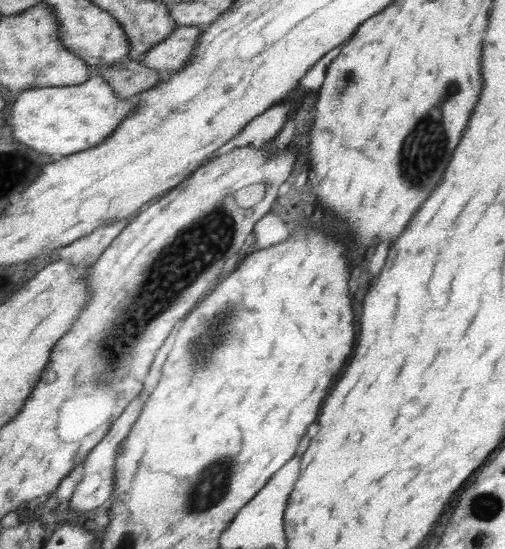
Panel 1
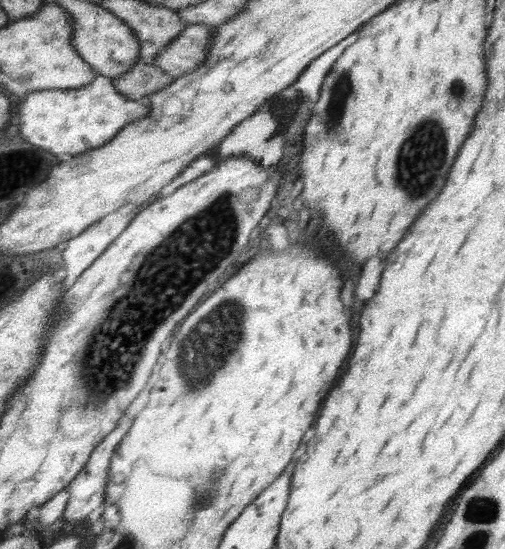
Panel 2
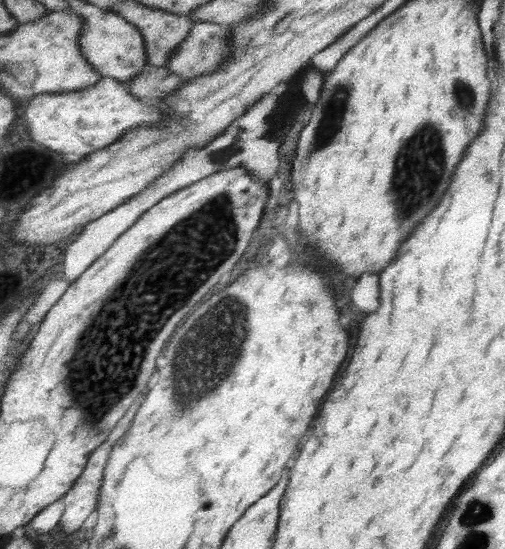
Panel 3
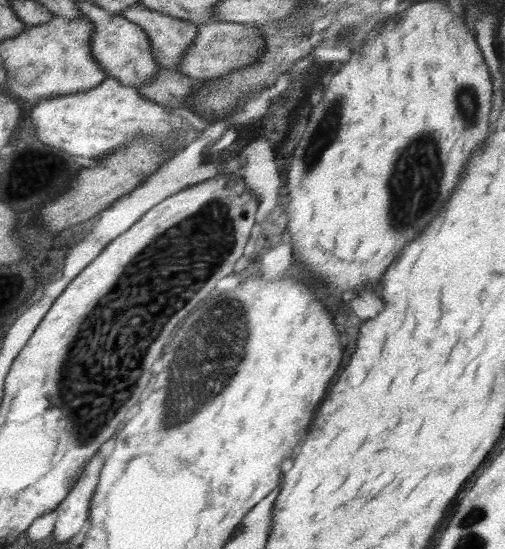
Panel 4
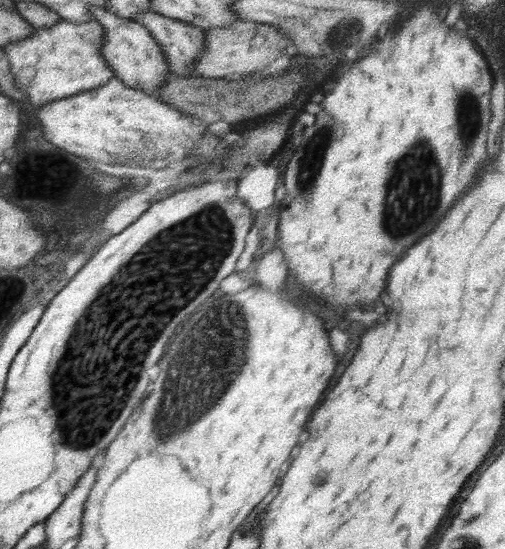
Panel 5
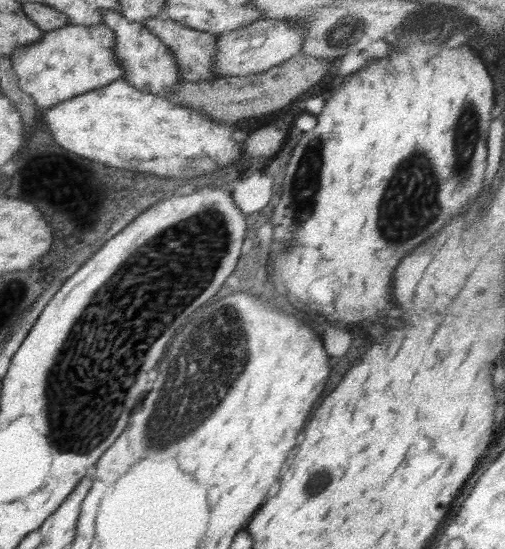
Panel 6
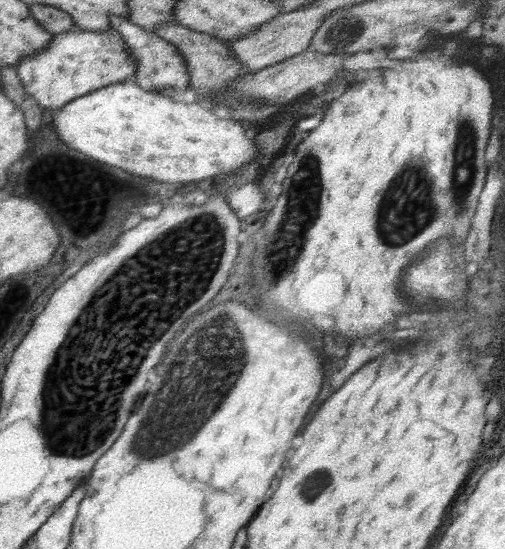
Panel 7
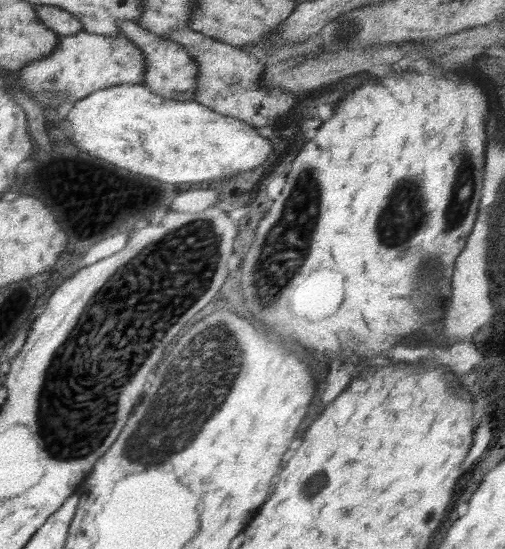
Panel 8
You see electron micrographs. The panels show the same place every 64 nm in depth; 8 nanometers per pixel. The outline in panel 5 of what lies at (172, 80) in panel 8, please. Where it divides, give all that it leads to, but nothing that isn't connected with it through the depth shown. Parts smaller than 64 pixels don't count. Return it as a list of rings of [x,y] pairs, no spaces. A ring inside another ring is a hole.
[[[93,6],[89,11],[93,14],[93,20],[97,20],[102,25],[104,36],[101,55],[105,58],[107,66],[114,71],[115,77],[126,86],[148,92],[148,94],[152,94],[161,87],[166,77],[169,77],[172,72],[167,65],[162,47],[150,31],[138,22],[122,18],[106,8]]]

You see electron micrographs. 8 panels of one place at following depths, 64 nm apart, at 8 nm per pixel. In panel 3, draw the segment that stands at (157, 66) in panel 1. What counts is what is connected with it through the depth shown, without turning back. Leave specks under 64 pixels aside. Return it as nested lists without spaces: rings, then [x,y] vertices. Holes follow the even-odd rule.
[[[194,22],[187,37],[178,43],[175,51],[165,62],[165,68],[172,74],[182,76],[184,79],[201,77],[203,74],[212,73],[228,58],[231,58],[231,30],[233,25],[216,24],[214,22]]]

